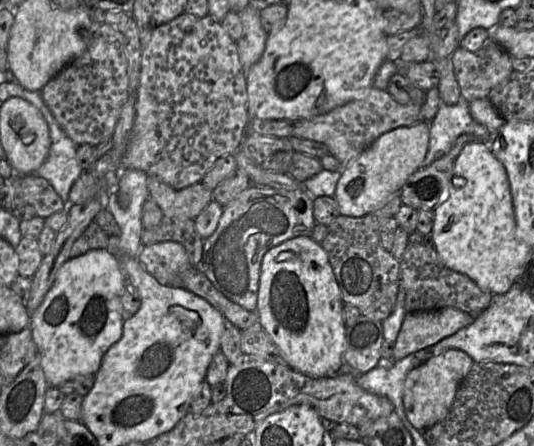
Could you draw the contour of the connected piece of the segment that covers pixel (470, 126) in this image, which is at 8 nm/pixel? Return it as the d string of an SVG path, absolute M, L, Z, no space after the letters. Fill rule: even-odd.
M462 97L455 105L447 105L441 100L437 114L429 126L429 146L420 168L447 154L452 143L462 134L472 135L475 139L473 141L487 141L488 144L491 141L490 133L471 116L469 102Z

